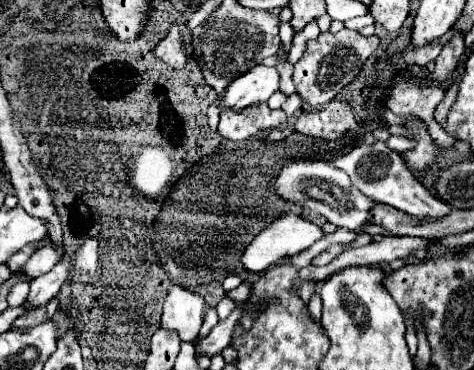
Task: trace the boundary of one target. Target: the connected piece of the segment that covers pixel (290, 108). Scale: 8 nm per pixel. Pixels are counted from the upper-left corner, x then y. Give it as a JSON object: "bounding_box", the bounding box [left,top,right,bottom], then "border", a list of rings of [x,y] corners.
{"bounding_box":[282,94,302,116],"border":[[[290,94],[288,96],[288,100],[282,104],[282,110],[288,114],[288,116],[294,116],[294,112],[298,110],[302,106],[302,98],[300,98],[300,94]]]}

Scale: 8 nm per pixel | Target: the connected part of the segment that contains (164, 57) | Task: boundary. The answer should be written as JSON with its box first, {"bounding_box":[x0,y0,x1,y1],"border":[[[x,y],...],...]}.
{"bounding_box":[154,24,186,68],"border":[[[172,24],[168,34],[156,44],[154,48],[154,56],[160,58],[162,62],[166,62],[170,68],[184,68],[186,64],[186,52],[182,48],[182,36],[178,30],[178,24]]]}

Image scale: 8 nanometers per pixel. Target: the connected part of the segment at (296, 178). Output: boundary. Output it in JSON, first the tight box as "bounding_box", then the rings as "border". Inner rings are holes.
{"bounding_box":[276,160,372,230],"border":[[[294,160],[284,166],[276,178],[276,192],[286,202],[300,204],[302,208],[322,214],[328,218],[328,222],[350,230],[360,228],[368,218],[368,210],[372,208],[372,200],[350,182],[346,172],[336,170],[320,160]]]}

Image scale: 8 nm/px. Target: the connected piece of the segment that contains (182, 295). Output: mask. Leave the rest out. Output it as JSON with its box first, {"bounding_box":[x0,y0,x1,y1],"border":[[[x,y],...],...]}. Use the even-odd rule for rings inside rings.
{"bounding_box":[162,286,208,342],"border":[[[172,286],[162,312],[162,328],[176,330],[184,342],[192,342],[202,326],[202,318],[208,306],[202,294]]]}

